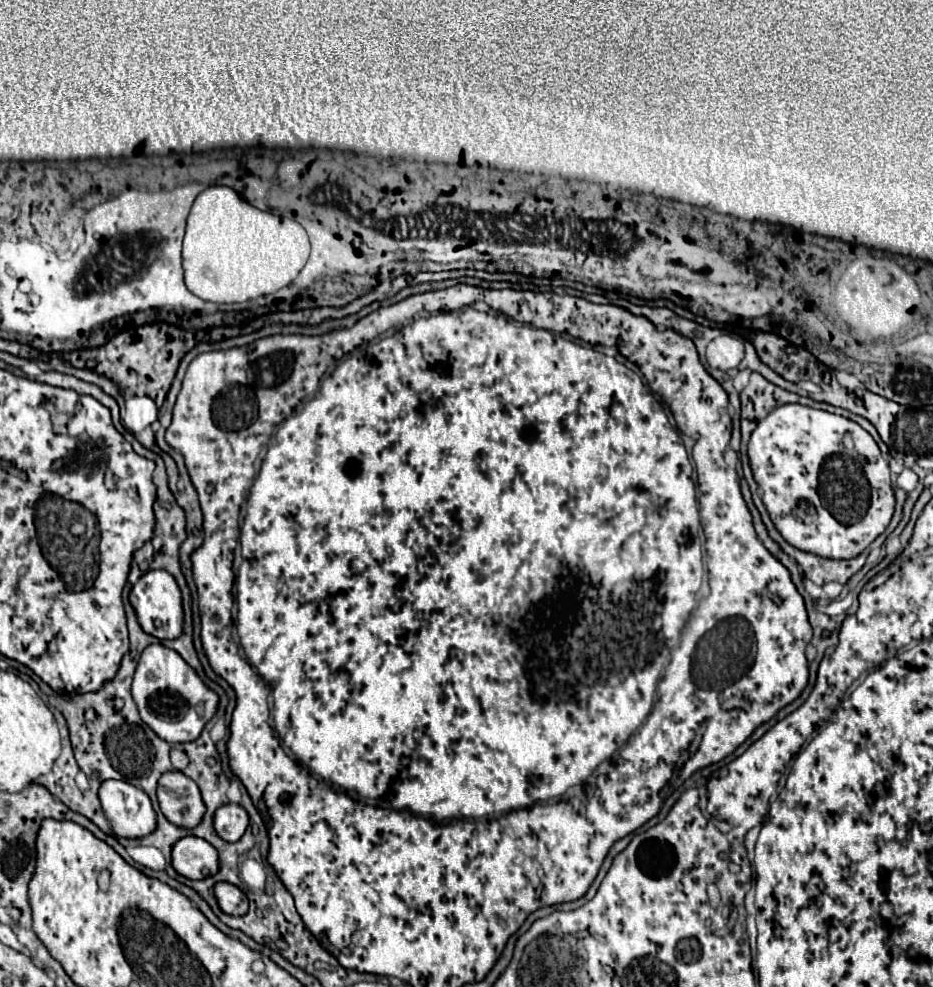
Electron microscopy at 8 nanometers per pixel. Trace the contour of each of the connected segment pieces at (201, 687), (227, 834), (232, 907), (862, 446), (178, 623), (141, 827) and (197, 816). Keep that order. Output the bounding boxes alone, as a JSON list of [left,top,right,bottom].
[[131,643,219,743],[215,803,249,843],[213,883,249,917],[749,405,895,559],[129,569,183,639],[99,779,157,839],[157,771,205,829]]

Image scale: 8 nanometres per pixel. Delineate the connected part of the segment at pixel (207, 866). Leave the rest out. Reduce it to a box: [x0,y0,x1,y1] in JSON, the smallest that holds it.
[173,837,219,879]

